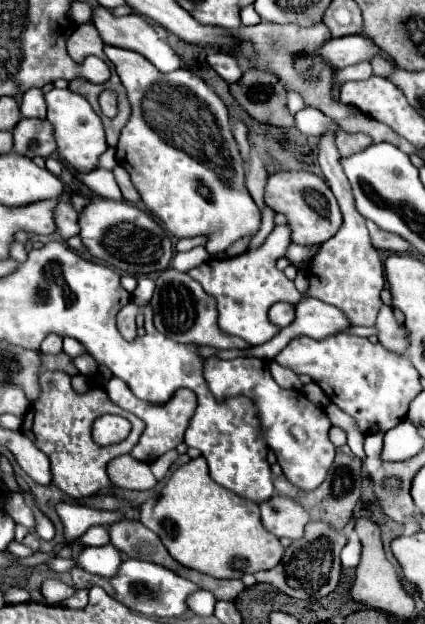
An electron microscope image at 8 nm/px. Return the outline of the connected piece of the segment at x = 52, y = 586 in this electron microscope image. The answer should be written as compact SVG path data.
M46 578L42 582L42 594L44 594L44 598L48 604L60 604L62 600L70 598L74 593L74 588L56 578Z

